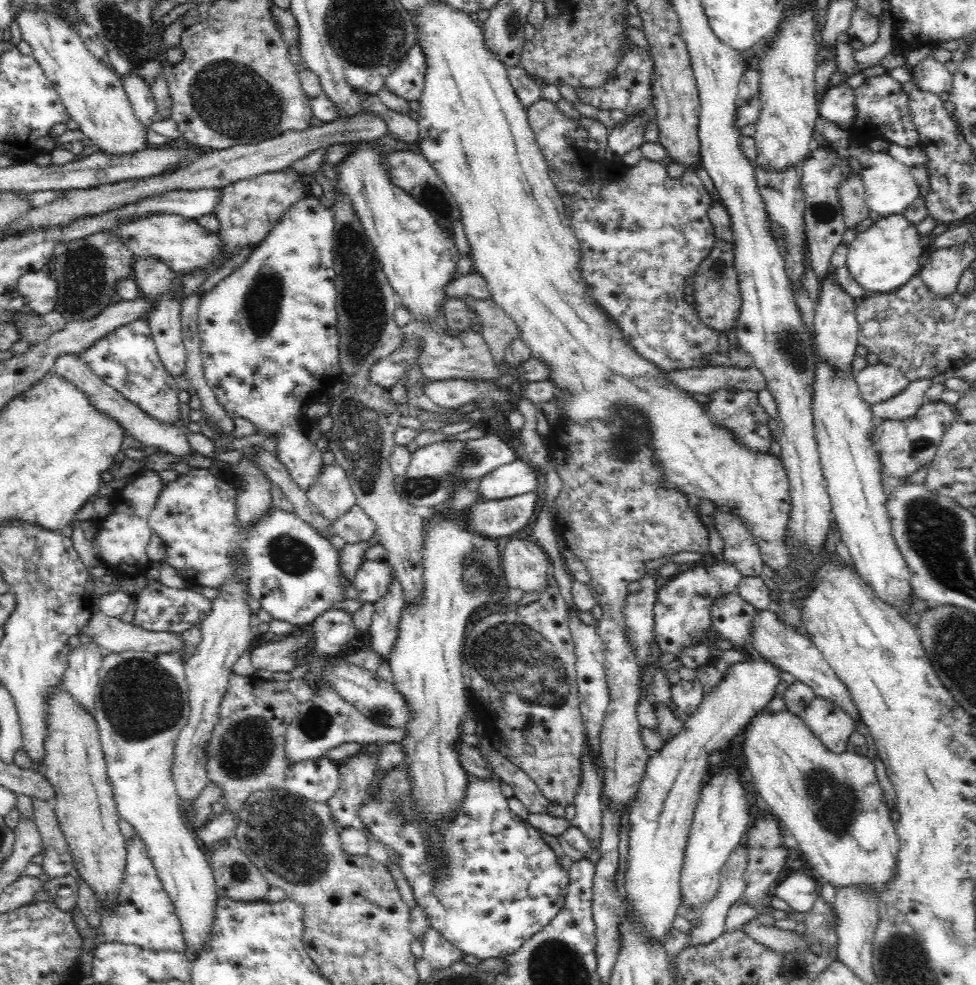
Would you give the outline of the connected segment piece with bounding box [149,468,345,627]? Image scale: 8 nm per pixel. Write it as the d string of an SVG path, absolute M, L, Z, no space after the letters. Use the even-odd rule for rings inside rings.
M192 468L186 475L169 482L160 492L155 507L149 514L149 525L164 543L166 556L161 564L171 566L194 588L218 588L226 581L244 581L252 598L260 602L273 619L289 622L302 627L312 623L332 606L345 600L340 580L340 559L338 550L328 539L320 536L293 511L283 511L272 506L266 516L252 522L250 526L240 526L237 521L236 482L228 476L211 474L206 468ZM236 551L246 557L244 564L237 564Z

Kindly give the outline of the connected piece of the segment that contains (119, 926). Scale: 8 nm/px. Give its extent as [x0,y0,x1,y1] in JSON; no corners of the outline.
[96,833,190,957]

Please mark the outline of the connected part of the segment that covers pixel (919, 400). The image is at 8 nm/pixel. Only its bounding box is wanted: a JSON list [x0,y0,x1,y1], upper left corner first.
[871,378,932,423]

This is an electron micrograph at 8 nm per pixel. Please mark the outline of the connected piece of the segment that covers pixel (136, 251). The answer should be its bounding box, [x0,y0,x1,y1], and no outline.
[108,212,222,274]

